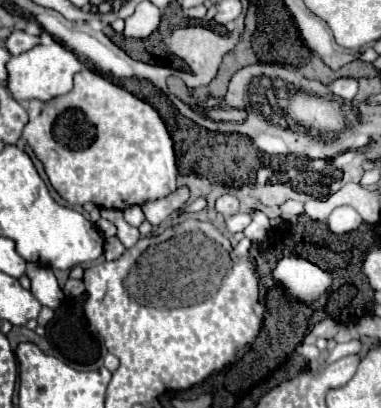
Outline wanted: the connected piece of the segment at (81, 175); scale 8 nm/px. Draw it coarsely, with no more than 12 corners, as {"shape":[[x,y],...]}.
{"shape":[[81,70],[23,138],[71,206],[175,192],[153,106]]}

